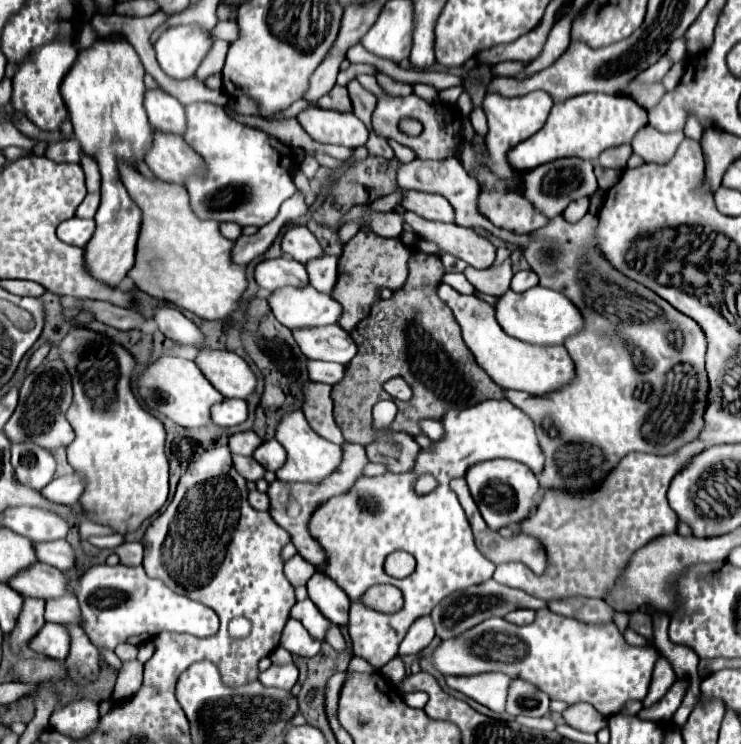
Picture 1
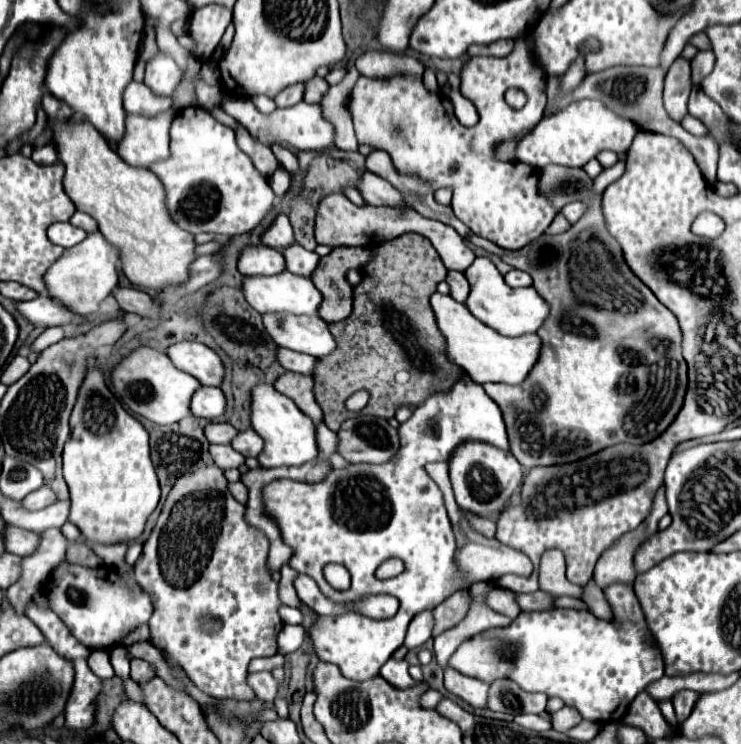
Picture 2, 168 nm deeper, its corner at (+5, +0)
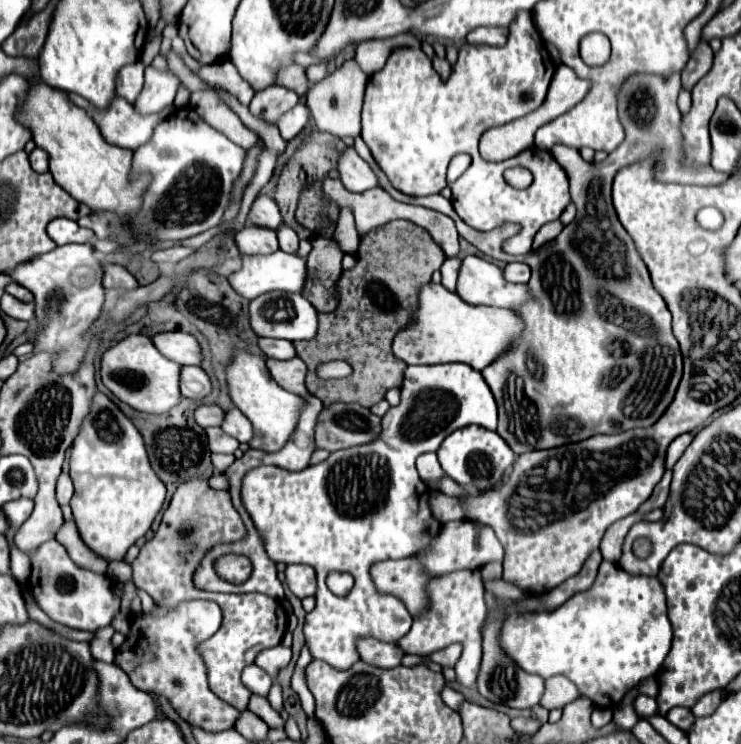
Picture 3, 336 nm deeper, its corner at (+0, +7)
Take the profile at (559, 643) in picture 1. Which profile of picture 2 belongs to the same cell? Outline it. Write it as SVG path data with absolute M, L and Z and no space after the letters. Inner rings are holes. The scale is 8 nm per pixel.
M619 584L609 586L605 590L605 596L611 596L613 614L619 626L607 620L599 620L585 610L553 608L543 612L521 612L507 628L491 628L481 634L475 634L473 638L467 638L449 658L447 666L465 676L473 676L489 684L499 678L509 678L527 692L559 696L567 706L577 708L581 716L589 722L619 722L627 714L627 708L633 702L633 698L639 692L643 692L651 682L663 676L663 658L659 650L647 642L649 628L633 588L623 586L621 590L617 586ZM619 596L629 596L629 602L625 602Z

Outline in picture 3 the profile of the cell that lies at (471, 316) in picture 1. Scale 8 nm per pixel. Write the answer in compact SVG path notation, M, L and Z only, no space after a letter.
M426 283L420 287L420 303L412 323L400 329L392 343L392 353L406 365L434 365L434 363L466 363L482 371L498 355L510 349L512 341L522 333L522 321L510 309L476 307L450 293L440 283Z

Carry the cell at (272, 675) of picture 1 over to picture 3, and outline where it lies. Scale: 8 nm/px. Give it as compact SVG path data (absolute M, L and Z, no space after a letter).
M248 665L248 667L242 671L242 683L244 683L244 687L248 687L252 693L266 697L268 691L270 691L270 687L272 687L272 677L270 677L266 671L262 671L260 667Z

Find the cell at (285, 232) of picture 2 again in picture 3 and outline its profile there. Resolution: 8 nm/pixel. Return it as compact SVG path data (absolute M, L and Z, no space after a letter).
M258 195L248 211L248 223L268 227L268 229L278 229L284 221L280 217L280 209L276 201L266 195Z

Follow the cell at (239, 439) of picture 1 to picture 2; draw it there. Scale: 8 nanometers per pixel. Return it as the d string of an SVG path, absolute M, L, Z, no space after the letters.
M209 424L205 428L205 436L211 444L229 444L239 432L231 424Z

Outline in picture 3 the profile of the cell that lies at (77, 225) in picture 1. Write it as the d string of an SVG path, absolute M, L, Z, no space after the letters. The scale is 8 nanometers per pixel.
M64 217L54 219L48 223L48 237L56 245L68 245L68 243L94 243L94 233L90 229L80 227L76 221L68 221Z

